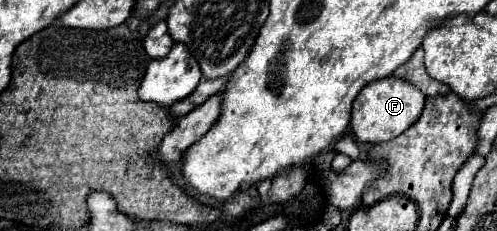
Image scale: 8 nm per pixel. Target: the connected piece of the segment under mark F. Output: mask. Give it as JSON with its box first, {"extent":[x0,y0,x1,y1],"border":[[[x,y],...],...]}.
{"extent":[351,77,425,143],"border":[[[387,77],[373,81],[361,89],[357,99],[353,101],[353,117],[351,117],[351,129],[357,141],[361,143],[383,143],[391,141],[393,137],[401,135],[407,131],[417,119],[419,113],[423,111],[425,105],[425,95],[415,89],[415,85],[397,79],[397,77]]]}

